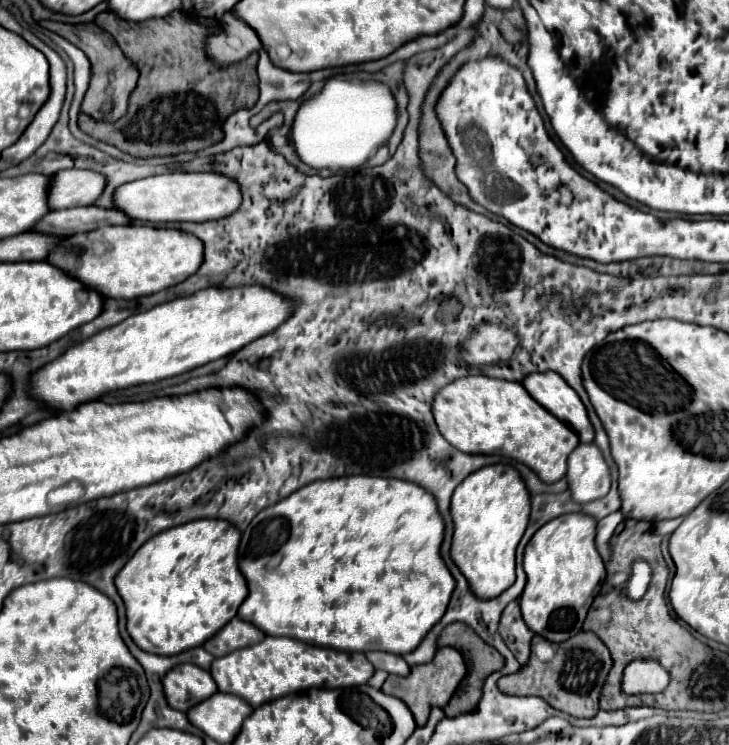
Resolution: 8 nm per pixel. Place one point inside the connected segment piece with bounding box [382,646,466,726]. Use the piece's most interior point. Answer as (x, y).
(432, 684)

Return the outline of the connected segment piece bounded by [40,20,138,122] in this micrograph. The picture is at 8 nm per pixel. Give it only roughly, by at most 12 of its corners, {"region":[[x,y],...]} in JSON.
{"region":[[94,22],[40,26],[92,62],[82,112],[108,122],[126,114],[138,68]]}

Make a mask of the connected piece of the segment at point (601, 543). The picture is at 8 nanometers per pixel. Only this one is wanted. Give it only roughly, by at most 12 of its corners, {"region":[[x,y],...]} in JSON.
{"region":[[622,512],[608,514],[598,522],[596,546],[608,562],[608,544],[616,526],[624,520]]}

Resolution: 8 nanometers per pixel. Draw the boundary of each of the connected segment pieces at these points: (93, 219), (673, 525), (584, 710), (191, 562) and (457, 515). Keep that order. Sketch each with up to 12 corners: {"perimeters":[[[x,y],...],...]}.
{"perimeters":[[[118,208],[54,210],[34,230],[80,234],[132,220]],[[682,518],[654,522],[654,532],[660,536],[672,534]],[[580,630],[532,654],[498,688],[592,718],[612,668],[606,644]],[[192,520],[118,572],[132,640],[202,646],[248,596],[240,532]],[[492,464],[452,494],[452,558],[478,598],[516,580],[530,492]]]}

